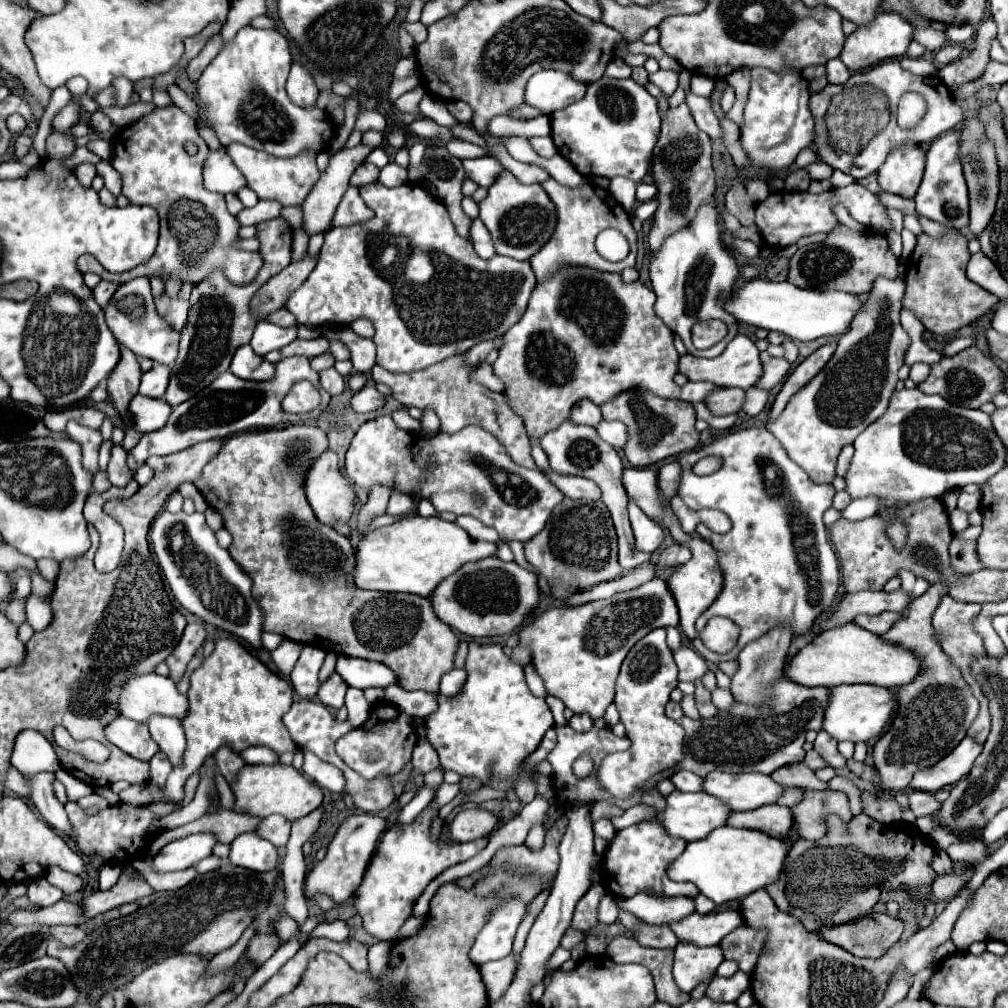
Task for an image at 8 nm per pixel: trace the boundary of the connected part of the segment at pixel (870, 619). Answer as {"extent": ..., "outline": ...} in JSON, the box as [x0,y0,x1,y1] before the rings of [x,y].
{"extent":[853,612,899,634],"outline":[[[881,612],[877,616],[861,616],[861,618],[855,618],[853,622],[857,626],[873,632],[873,634],[885,634],[897,618],[899,618],[897,612]]]}

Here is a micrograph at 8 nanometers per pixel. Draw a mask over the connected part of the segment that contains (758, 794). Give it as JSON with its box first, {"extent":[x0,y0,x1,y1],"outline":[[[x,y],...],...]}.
{"extent":[703,772,783,810],"outline":[[[713,772],[703,778],[703,792],[721,798],[731,810],[755,810],[757,806],[773,804],[783,786],[765,774],[721,774]]]}

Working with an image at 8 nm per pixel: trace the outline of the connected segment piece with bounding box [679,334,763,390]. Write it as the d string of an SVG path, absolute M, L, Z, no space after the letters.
M737 334L729 346L725 348L725 352L713 360L707 360L707 358L693 358L691 354L685 354L679 358L679 372L685 374L689 380L693 382L699 382L699 380L705 380L705 382L713 382L717 386L737 386L737 388L751 388L759 382L761 378L761 360L759 360L759 350L755 346L755 342L745 336L745 334Z

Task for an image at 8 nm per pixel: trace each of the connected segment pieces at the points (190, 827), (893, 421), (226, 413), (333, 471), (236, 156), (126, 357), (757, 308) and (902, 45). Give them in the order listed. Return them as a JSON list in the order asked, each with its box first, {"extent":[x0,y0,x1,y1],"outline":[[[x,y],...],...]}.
[{"extent":[147,806,261,856],"outline":[[[223,806],[219,808],[219,812],[213,812],[213,814],[205,814],[189,824],[183,824],[183,826],[177,826],[173,830],[167,830],[167,832],[161,832],[151,844],[149,844],[149,850],[147,854],[149,856],[155,856],[165,844],[169,844],[171,840],[179,840],[183,836],[189,836],[189,834],[197,834],[197,832],[213,832],[217,834],[219,842],[225,842],[225,844],[231,844],[233,838],[237,834],[243,832],[243,826],[253,826],[257,828],[261,822],[261,818],[255,818],[255,816],[247,816],[247,814],[237,814],[237,812],[231,812],[231,810],[225,810]]]},{"extent":[845,388,1005,516],"outline":[[[903,388],[901,392],[893,392],[887,412],[857,436],[855,454],[845,474],[847,482],[845,492],[851,498],[877,494],[879,498],[883,498],[879,514],[889,516],[895,510],[897,502],[915,502],[929,496],[939,498],[943,492],[963,488],[965,484],[971,482],[981,486],[1003,466],[1005,466],[1005,446],[1001,446],[1001,440],[997,438],[991,426],[989,414],[949,404],[945,398],[923,394],[919,388],[911,390]]]},{"extent":[131,356,331,464],"outline":[[[291,356],[291,358],[283,358],[275,364],[275,376],[267,382],[243,380],[243,378],[237,378],[235,374],[231,374],[229,370],[219,374],[201,394],[175,406],[169,422],[161,430],[143,434],[141,440],[137,442],[137,446],[131,450],[131,454],[137,462],[143,464],[149,456],[167,456],[167,454],[187,450],[189,446],[195,446],[205,440],[215,440],[215,438],[223,440],[223,438],[229,438],[239,432],[265,430],[265,428],[283,424],[285,414],[281,414],[281,398],[299,380],[309,380],[321,392],[321,406],[317,408],[317,416],[319,416],[325,410],[325,406],[329,404],[331,396],[321,388],[317,372],[309,366],[309,358]]]},{"extent":[303,450,355,526],"outline":[[[325,450],[311,464],[303,480],[303,490],[319,522],[331,526],[335,520],[349,520],[355,506],[355,492],[349,488],[339,470],[337,454],[331,450]]]},{"extent":[227,144,319,206],"outline":[[[229,144],[227,154],[231,156],[233,164],[241,170],[241,174],[247,180],[247,186],[259,196],[259,198],[267,198],[267,200],[277,200],[283,206],[291,206],[291,204],[303,204],[305,196],[309,194],[309,190],[313,188],[313,184],[319,178],[319,170],[315,164],[315,150],[303,150],[293,158],[277,158],[271,156],[267,152],[259,152],[253,148],[247,148],[243,144]]]},{"extent":[107,346,141,416],"outline":[[[121,346],[119,364],[111,372],[111,376],[107,378],[109,400],[113,402],[115,410],[119,410],[121,416],[127,414],[127,404],[137,394],[139,378],[141,378],[141,370],[139,370],[139,364],[137,364],[135,354],[129,348]]]},{"extent":[723,278,861,342],"outline":[[[756,278],[738,285],[736,290],[723,300],[723,308],[733,318],[737,318],[737,322],[759,326],[765,330],[779,330],[791,340],[807,342],[819,336],[843,334],[861,306],[857,296],[839,290],[801,290],[801,304],[797,302],[799,302],[799,290],[791,282]]]},{"extent":[839,12,913,72],"outline":[[[881,12],[881,14],[875,16],[873,22],[859,26],[853,34],[847,36],[843,52],[841,52],[839,58],[851,72],[859,72],[859,70],[871,68],[873,64],[879,64],[883,60],[903,56],[909,42],[911,42],[911,34],[913,34],[913,26],[905,18],[901,18],[895,12]]]}]

